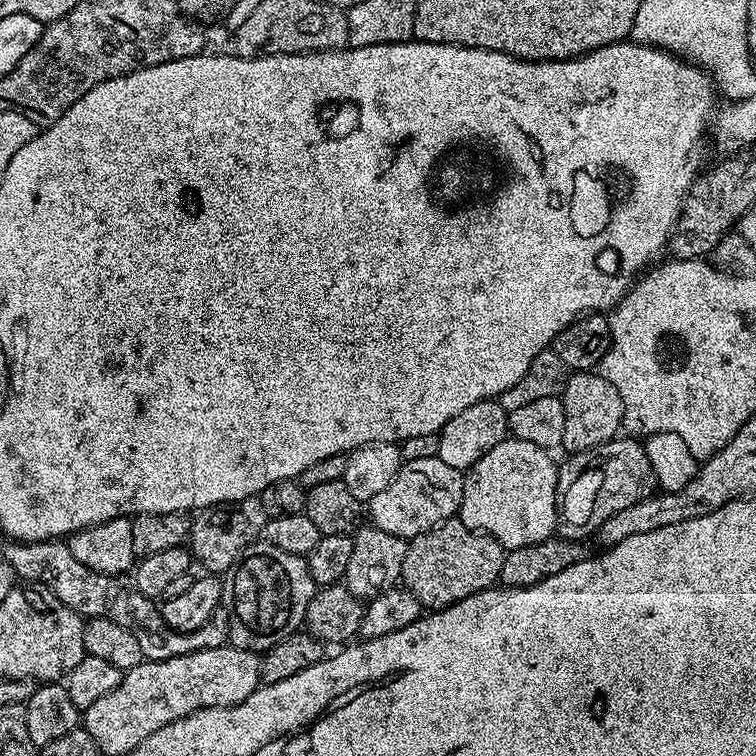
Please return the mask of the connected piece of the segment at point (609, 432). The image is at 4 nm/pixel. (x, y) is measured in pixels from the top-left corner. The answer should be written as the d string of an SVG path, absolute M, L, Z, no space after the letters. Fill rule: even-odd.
M599 371L572 372L562 397L565 410L566 430L562 433L565 453L588 452L610 440L617 439L624 422L624 407L618 390Z

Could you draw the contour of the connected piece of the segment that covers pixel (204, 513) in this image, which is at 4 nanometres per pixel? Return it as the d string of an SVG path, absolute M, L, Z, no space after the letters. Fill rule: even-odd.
M251 496L236 500L232 504L221 504L214 508L201 508L191 517L192 535L190 551L193 561L200 564L205 573L223 574L250 547L264 535L264 527L269 520L266 509L259 498Z

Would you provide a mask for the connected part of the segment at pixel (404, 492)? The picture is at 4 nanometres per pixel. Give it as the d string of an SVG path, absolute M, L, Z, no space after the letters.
M439 456L401 463L394 482L390 482L382 494L374 494L374 498L367 501L367 515L368 512L372 515L371 527L386 530L386 534L394 534L406 541L413 540L418 534L438 527L443 520L451 520L459 513L463 484L461 469L446 466Z

